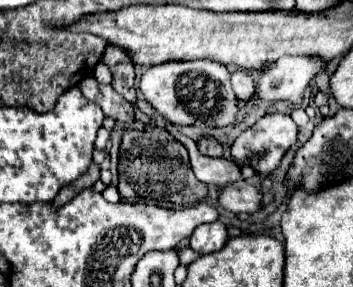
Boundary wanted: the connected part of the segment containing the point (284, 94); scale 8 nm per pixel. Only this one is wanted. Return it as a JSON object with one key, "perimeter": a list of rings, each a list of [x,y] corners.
{"perimeter":[[[286,56],[278,62],[264,64],[260,68],[252,98],[258,100],[258,106],[274,102],[300,106],[306,88],[326,70],[326,66],[328,60],[320,56]]]}

